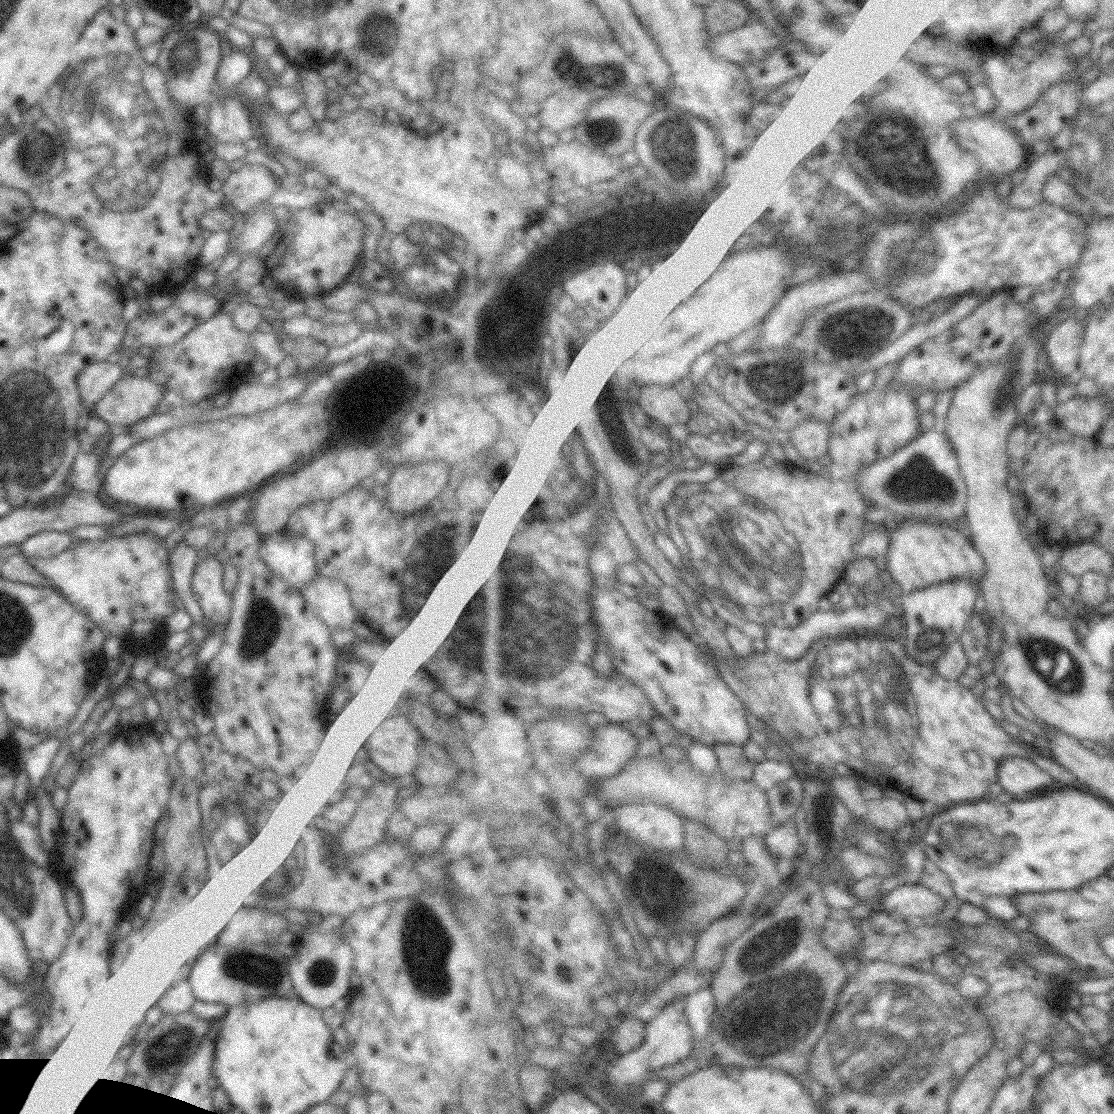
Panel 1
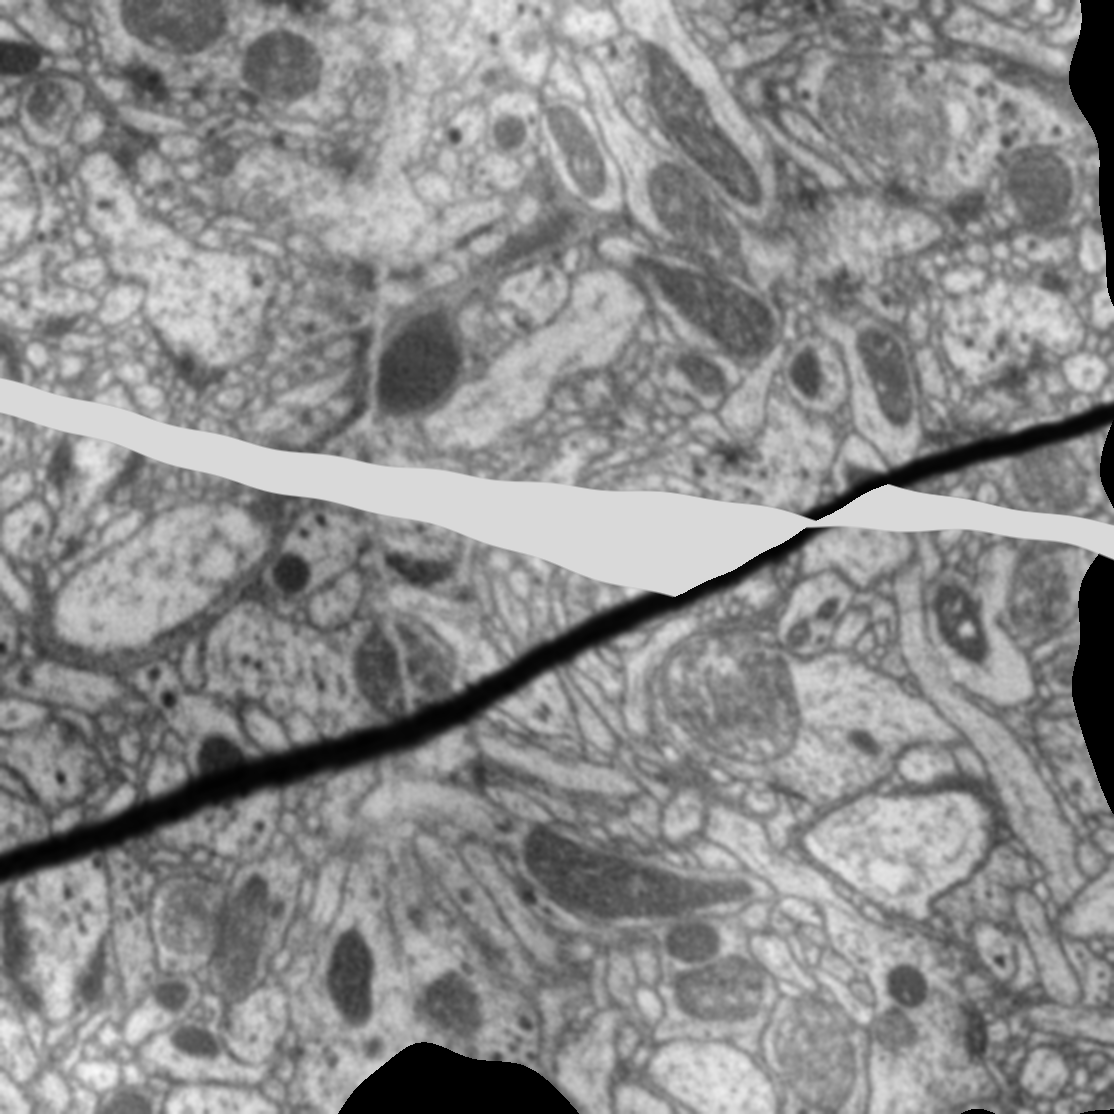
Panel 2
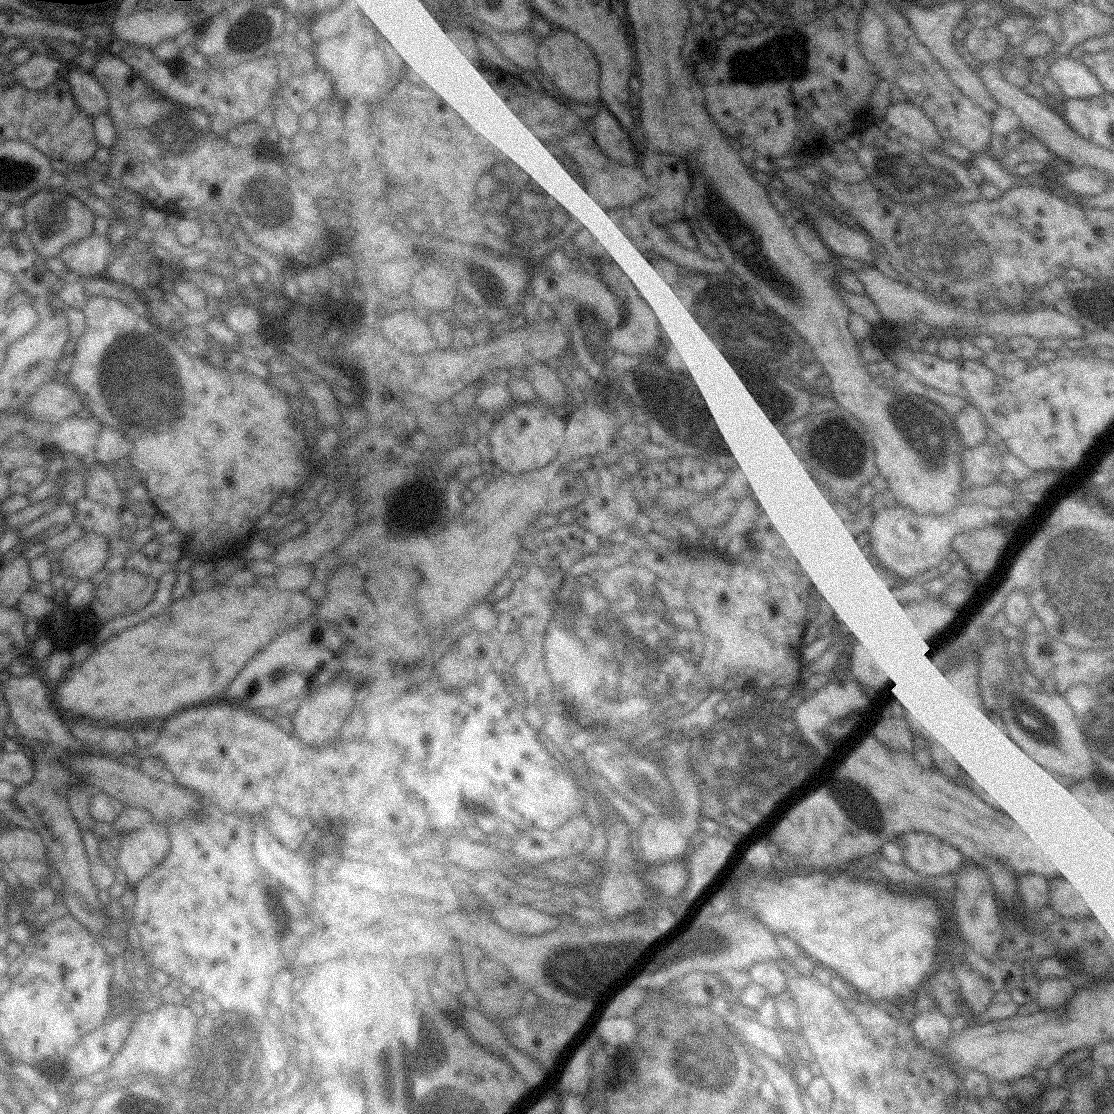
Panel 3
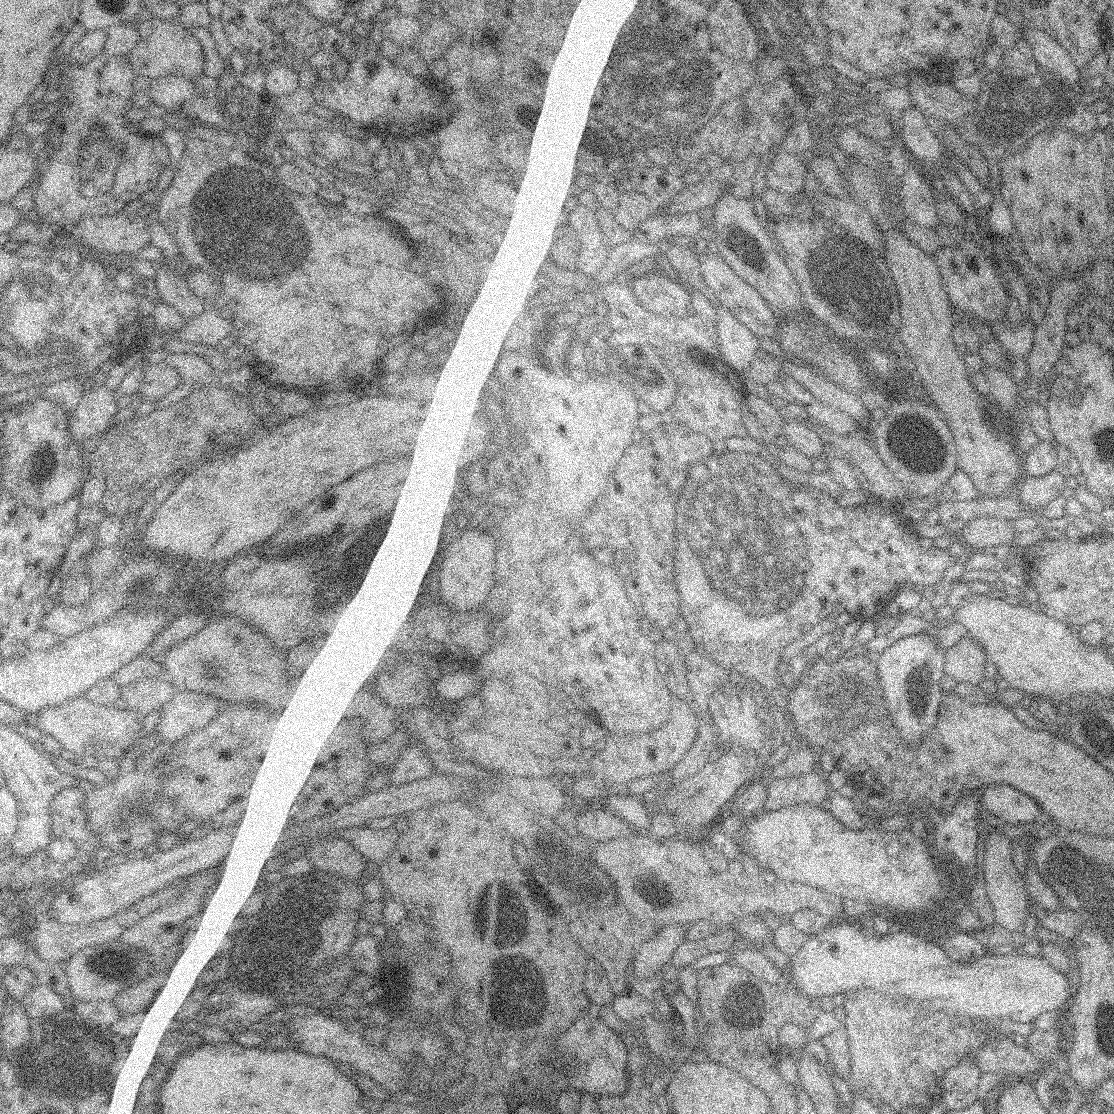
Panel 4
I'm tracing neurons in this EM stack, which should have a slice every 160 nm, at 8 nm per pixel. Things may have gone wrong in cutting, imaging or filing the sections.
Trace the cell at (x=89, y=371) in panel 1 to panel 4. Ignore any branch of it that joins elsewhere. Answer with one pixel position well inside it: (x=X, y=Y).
(x=96, y=411)

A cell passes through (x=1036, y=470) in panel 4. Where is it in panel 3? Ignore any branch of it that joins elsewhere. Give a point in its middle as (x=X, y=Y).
(x=974, y=424)

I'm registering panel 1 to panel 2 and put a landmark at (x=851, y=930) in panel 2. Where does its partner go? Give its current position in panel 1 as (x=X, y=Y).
(x=946, y=919)

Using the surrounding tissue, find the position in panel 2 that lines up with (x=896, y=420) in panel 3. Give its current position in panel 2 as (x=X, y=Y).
(x=850, y=342)

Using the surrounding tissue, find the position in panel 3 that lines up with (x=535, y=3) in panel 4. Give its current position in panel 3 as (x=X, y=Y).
(x=428, y=137)

